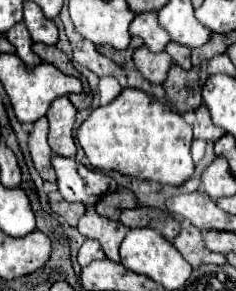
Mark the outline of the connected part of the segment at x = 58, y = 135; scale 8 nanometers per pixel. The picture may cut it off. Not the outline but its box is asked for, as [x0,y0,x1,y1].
[47,96,77,158]

